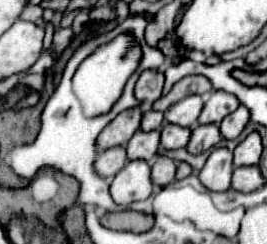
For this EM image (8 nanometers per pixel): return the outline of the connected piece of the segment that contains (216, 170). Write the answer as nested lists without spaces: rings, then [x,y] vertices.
[[[218,147],[210,153],[206,165],[202,167],[200,181],[210,191],[226,191],[230,189],[232,171],[232,151],[226,147]]]

